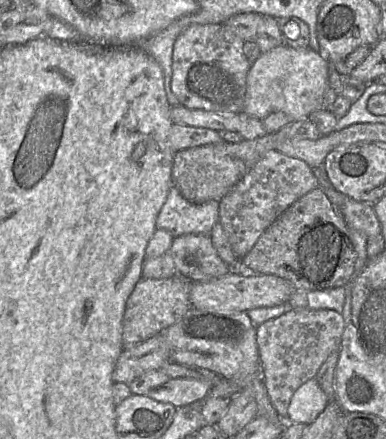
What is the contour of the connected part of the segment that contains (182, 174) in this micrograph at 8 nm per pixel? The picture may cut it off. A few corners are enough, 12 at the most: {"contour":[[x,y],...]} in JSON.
{"contour":[[307,119],[274,134],[174,152],[172,186],[219,202],[268,151],[321,136]]}

